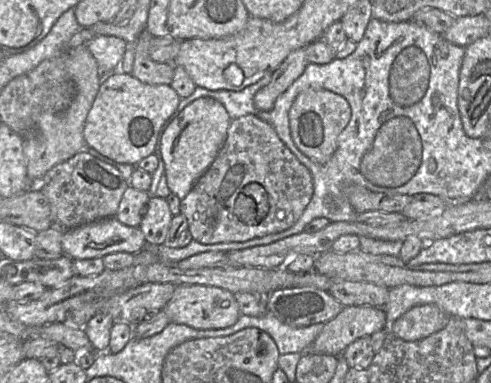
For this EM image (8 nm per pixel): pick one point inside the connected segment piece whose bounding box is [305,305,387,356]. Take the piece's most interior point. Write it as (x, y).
(353, 322)

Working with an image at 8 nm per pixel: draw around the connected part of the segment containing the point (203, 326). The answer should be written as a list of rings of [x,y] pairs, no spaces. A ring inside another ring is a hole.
[[[193,284],[177,285],[169,302],[162,309],[171,323],[187,325],[197,330],[223,329],[234,325],[239,316],[239,305],[228,290]]]

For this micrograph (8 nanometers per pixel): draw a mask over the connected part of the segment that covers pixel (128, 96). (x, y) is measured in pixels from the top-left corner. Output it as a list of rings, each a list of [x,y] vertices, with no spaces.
[[[121,70],[104,75],[86,117],[83,129],[85,144],[116,162],[137,165],[143,158],[154,154],[158,132],[175,112],[180,100],[168,84],[143,83]]]

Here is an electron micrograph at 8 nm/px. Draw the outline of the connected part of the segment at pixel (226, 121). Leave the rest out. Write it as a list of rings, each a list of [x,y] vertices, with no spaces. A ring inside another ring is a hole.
[[[212,97],[189,103],[167,126],[161,137],[160,153],[166,183],[180,200],[206,172],[223,146],[231,119],[224,106]]]

